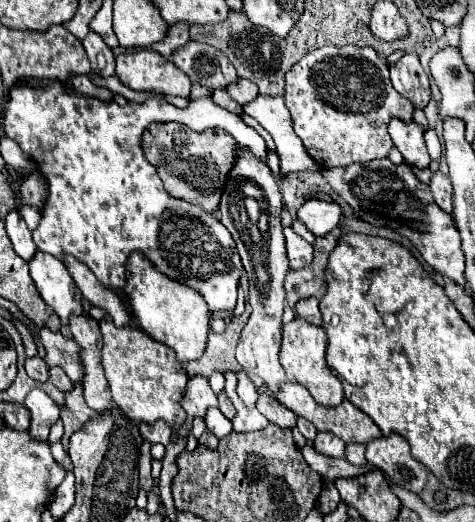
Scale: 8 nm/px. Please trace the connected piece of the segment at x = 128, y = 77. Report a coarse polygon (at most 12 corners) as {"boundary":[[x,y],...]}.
{"boundary":[[154,50],[116,56],[116,76],[136,92],[188,98],[192,82]]}

